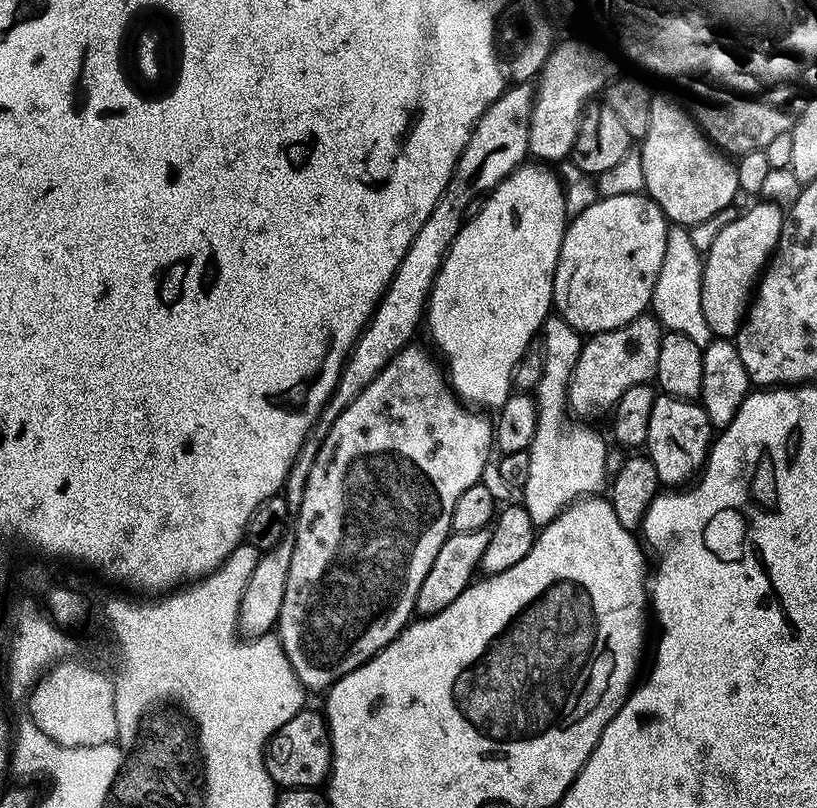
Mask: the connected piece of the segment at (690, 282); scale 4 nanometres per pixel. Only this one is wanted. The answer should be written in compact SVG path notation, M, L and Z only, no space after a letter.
M680 228L669 233L666 254L663 255L662 270L659 271L658 282L652 291L650 308L655 319L669 333L682 334L701 348L710 344L714 338L701 308L702 276L703 257L692 246L689 231Z

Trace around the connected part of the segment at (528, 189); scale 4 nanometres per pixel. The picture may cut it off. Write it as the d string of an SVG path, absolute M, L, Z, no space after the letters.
M525 162L521 164L519 168L515 168L497 188L487 193L486 199L475 209L475 212L477 211L476 217L474 217L469 224L467 221L467 223L461 227L460 233L454 238L450 250L444 256L440 272L436 275L436 281L432 283L432 292L428 295L426 328L428 324L428 332L432 335L433 342L436 343L437 349L435 348L435 351L442 357L442 364L446 369L446 376L450 381L450 387L461 401L467 402L472 406L479 406L481 409L492 408L491 410L498 410L506 403L509 396L513 395L512 374L515 372L520 359L529 351L530 345L528 345L528 343L535 338L536 331L538 331L539 328L541 331L541 329L545 327L546 321L550 315L550 309L553 307L552 275L556 269L558 254L560 253L562 238L564 237L566 227L564 209L565 189L562 187L562 184L556 181L554 173L547 172L546 169L540 167L544 166L536 162Z

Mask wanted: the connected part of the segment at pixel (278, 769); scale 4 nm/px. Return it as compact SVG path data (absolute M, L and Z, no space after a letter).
M310 708L286 722L272 736L265 749L265 764L273 783L281 789L321 787L331 773L332 749L328 740L327 721Z

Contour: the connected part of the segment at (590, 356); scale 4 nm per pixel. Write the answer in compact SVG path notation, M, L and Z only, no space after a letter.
M648 314L621 328L589 335L569 378L567 407L571 415L592 416L603 408L615 409L624 391L649 383L656 375L661 337L661 325Z

